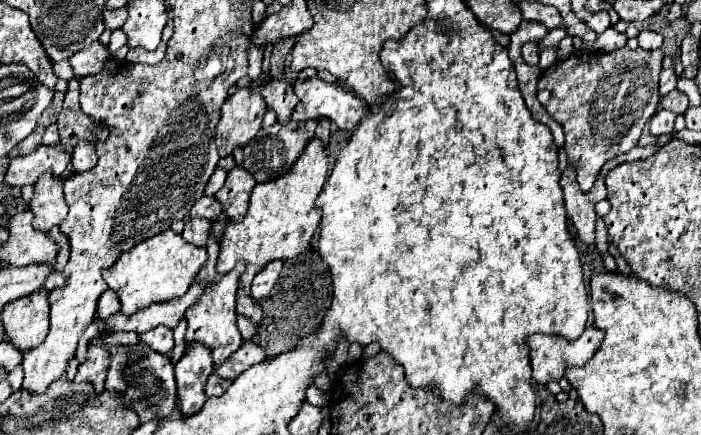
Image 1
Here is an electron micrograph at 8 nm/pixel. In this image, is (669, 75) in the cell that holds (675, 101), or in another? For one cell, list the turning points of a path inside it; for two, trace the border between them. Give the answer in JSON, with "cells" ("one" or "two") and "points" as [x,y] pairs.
{"cells":"two","points":[[660,98],[663,98],[665,95],[667,95],[667,93],[670,93],[671,91],[673,91],[673,89],[677,88]]}

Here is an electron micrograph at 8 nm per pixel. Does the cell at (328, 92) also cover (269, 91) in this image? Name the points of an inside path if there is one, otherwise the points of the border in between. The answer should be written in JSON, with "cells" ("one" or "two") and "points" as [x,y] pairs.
{"cells":"two","points":[[293,81],[294,92],[297,94],[299,100],[299,104],[297,105],[297,107],[295,107],[295,112],[293,113],[294,122]]}

